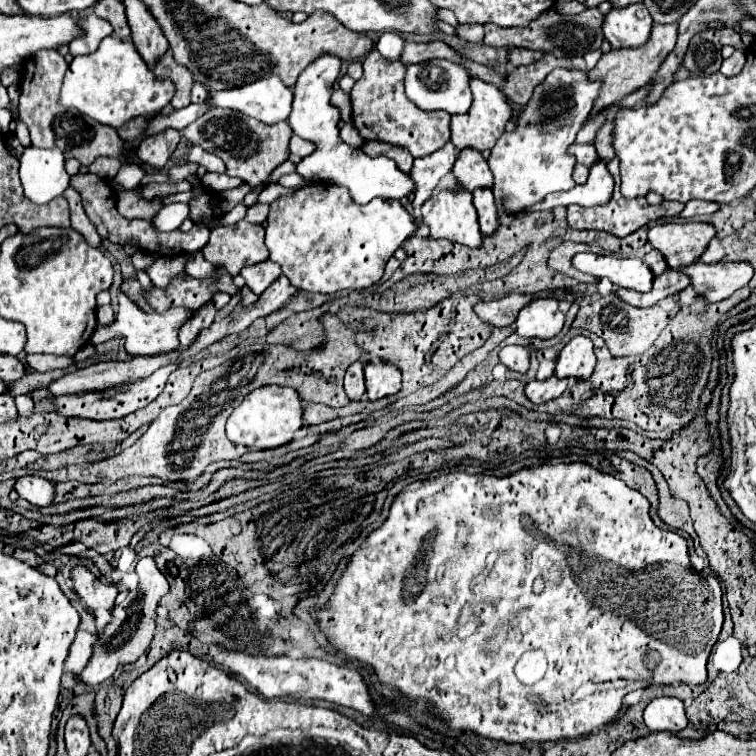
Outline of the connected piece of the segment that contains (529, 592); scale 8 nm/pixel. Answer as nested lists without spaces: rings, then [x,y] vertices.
[[[575,461],[575,463],[541,463],[535,467],[523,467],[507,477],[495,477],[495,475],[487,475],[487,473],[465,473],[465,471],[451,471],[447,475],[439,475],[439,477],[429,477],[423,481],[415,481],[411,483],[407,489],[403,489],[399,495],[393,497],[393,503],[389,507],[389,517],[383,521],[381,527],[377,527],[375,531],[371,531],[363,541],[361,541],[361,549],[355,551],[349,561],[345,571],[341,573],[333,595],[329,597],[329,601],[323,607],[315,607],[311,609],[311,615],[319,621],[319,631],[327,637],[327,641],[341,653],[345,653],[349,659],[357,659],[359,663],[369,665],[377,679],[399,693],[401,699],[409,699],[409,701],[423,701],[427,705],[431,705],[431,713],[435,713],[441,723],[449,729],[457,729],[457,731],[471,731],[479,737],[487,737],[487,739],[495,739],[495,741],[505,741],[505,743],[527,743],[527,741],[535,741],[535,743],[545,743],[545,741],[559,741],[559,739],[577,739],[583,735],[591,735],[601,731],[605,725],[609,725],[611,721],[615,721],[615,717],[619,715],[621,707],[623,707],[623,697],[629,691],[635,689],[645,689],[649,685],[673,685],[673,683],[691,683],[691,685],[699,685],[707,679],[707,657],[711,653],[711,647],[715,645],[721,625],[723,625],[723,611],[721,611],[721,585],[701,585],[701,577],[699,573],[691,567],[689,561],[689,547],[687,541],[669,529],[659,529],[651,515],[649,515],[651,503],[647,501],[647,497],[643,497],[637,489],[631,489],[625,481],[617,479],[611,473],[603,473],[595,467],[591,467],[585,461]]]

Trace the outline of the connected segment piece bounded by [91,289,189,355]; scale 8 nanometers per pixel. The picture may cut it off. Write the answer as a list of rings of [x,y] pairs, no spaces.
[[[121,289],[117,293],[119,299],[119,311],[115,315],[115,321],[111,325],[101,325],[95,329],[91,343],[103,343],[109,339],[109,335],[121,335],[125,337],[125,349],[129,355],[151,355],[151,353],[165,353],[171,349],[179,347],[179,339],[177,339],[177,331],[183,325],[183,321],[189,317],[189,309],[183,307],[171,307],[163,313],[145,313],[141,311]]]

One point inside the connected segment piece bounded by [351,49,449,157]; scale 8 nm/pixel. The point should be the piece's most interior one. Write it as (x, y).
(381, 112)

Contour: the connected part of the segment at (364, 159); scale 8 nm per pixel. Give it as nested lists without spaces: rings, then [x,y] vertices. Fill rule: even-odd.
[[[323,55],[297,77],[297,83],[293,87],[295,97],[293,97],[293,111],[289,115],[289,125],[295,135],[315,145],[315,151],[297,163],[297,173],[313,183],[335,183],[347,187],[351,199],[359,205],[367,205],[375,197],[401,199],[409,195],[411,191],[415,191],[415,185],[411,177],[395,165],[393,159],[389,157],[371,159],[361,149],[355,149],[341,139],[339,135],[341,113],[339,107],[331,105],[333,83],[339,75],[339,67],[341,67],[339,57]]]

